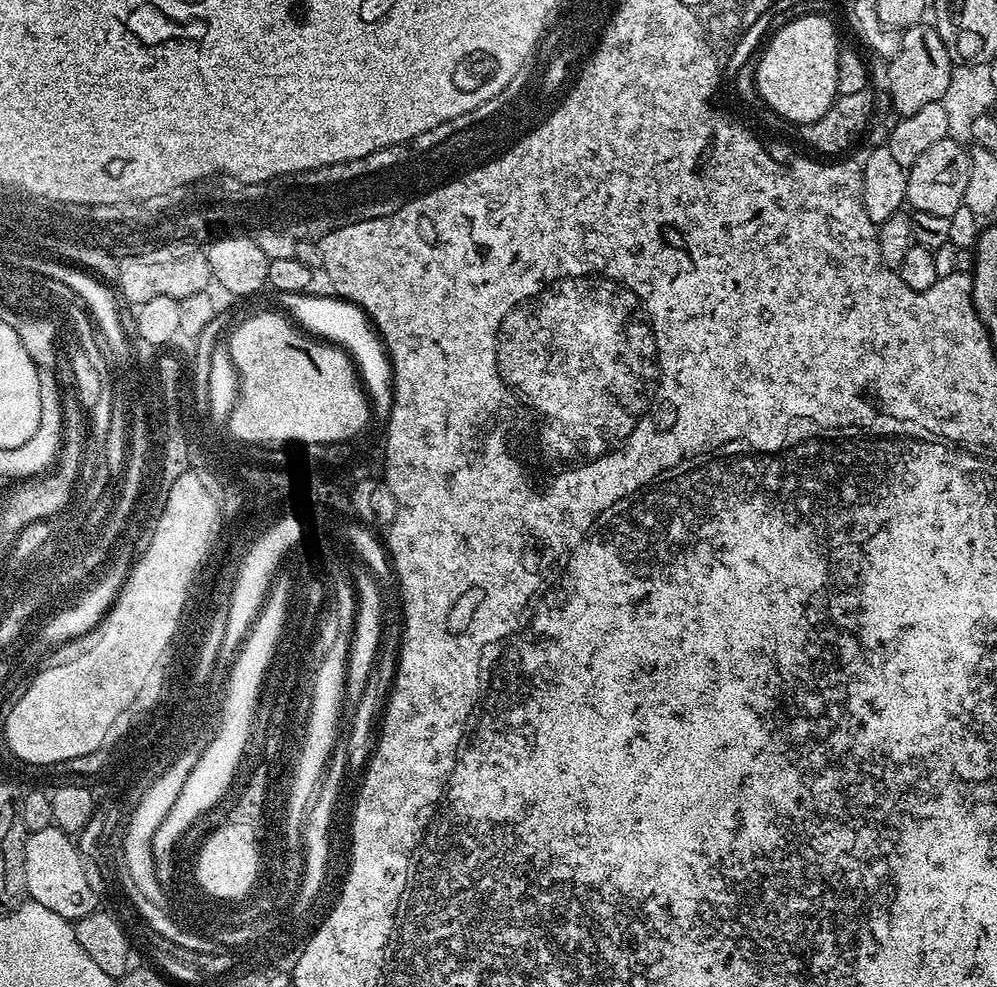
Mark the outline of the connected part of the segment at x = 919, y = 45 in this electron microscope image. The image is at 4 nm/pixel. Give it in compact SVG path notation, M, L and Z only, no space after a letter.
M921 22L901 31L901 45L888 66L888 96L900 116L918 114L922 106L941 103L954 67L954 56L939 27Z

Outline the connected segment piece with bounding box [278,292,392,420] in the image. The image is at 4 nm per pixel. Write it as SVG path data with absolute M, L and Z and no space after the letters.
M282 292L278 300L299 327L348 352L369 396L373 415L380 420L387 419L392 409L391 361L371 321L352 301L331 295L312 295L310 292Z

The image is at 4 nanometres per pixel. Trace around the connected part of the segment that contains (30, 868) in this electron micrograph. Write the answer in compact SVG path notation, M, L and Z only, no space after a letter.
M58 827L27 833L28 841L24 851L24 881L28 891L28 900L33 904L46 906L54 910L64 920L75 922L94 912L92 892L86 883L84 857L69 833Z

